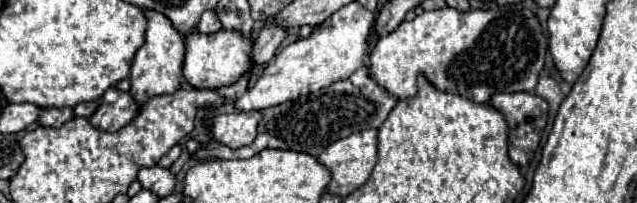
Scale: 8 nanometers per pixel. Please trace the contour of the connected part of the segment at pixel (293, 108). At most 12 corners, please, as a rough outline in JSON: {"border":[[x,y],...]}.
{"border":[[368,66],[264,110],[250,146],[216,140],[192,158],[252,158],[264,148],[320,156],[380,128],[396,106]]}

